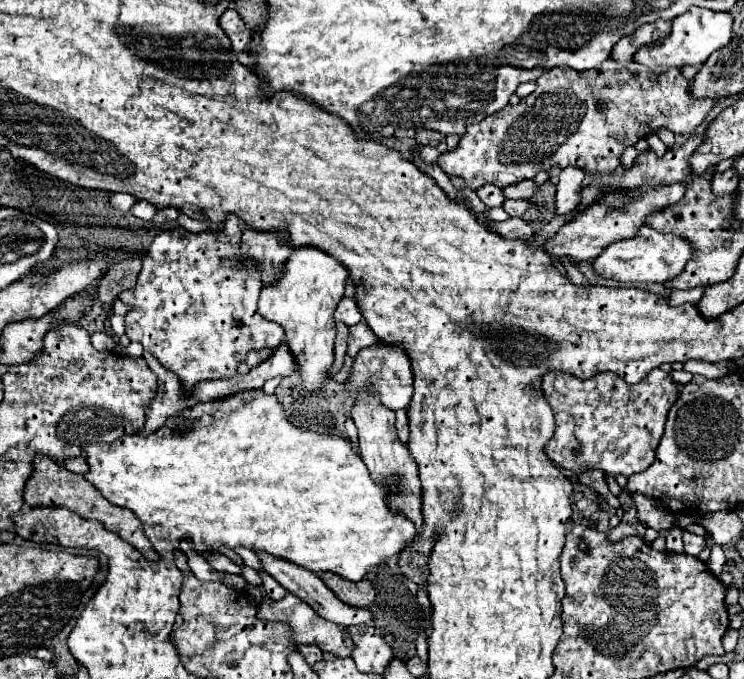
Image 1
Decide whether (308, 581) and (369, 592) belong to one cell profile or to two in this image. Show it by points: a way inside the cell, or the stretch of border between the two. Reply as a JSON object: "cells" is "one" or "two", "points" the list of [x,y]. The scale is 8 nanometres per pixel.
{"cells":"two","points":[[320,574],[325,585],[328,585],[329,589],[336,593],[341,601],[353,607],[370,609]]}

